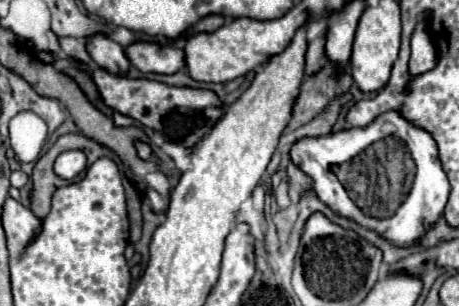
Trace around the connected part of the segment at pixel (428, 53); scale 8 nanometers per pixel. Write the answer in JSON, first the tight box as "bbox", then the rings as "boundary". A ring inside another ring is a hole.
{"bbox":[409,22,437,76],"boundary":[[[419,22],[413,38],[411,38],[411,60],[409,60],[409,72],[411,76],[421,76],[423,72],[433,70],[437,64],[437,50],[431,42],[431,36],[427,34],[427,24]]]}

